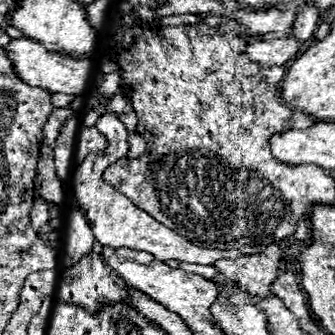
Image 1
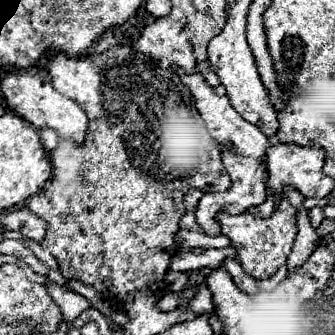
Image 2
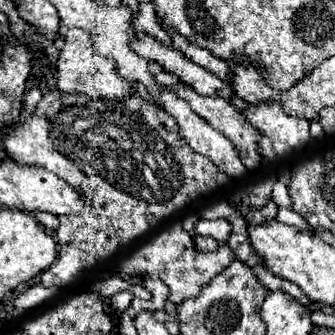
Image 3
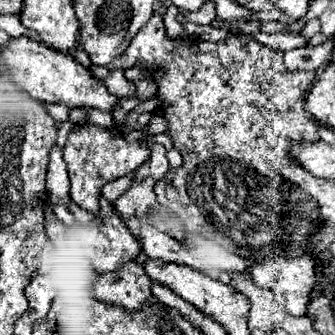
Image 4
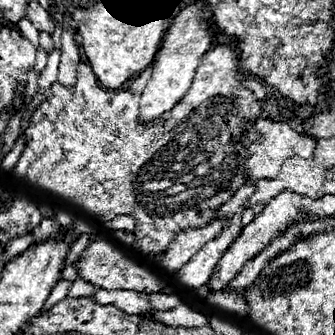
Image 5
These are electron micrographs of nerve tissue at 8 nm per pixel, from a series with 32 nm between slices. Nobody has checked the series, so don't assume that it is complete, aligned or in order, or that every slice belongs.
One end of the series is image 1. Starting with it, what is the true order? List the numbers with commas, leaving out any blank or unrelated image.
1, 2, 4, 5, 3

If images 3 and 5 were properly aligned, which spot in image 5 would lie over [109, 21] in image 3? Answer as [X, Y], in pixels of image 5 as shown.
[311, 181]

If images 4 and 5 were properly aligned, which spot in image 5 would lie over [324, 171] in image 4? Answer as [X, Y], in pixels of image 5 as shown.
[182, 83]

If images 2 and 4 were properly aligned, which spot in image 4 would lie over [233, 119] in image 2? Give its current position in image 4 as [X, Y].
[188, 256]

